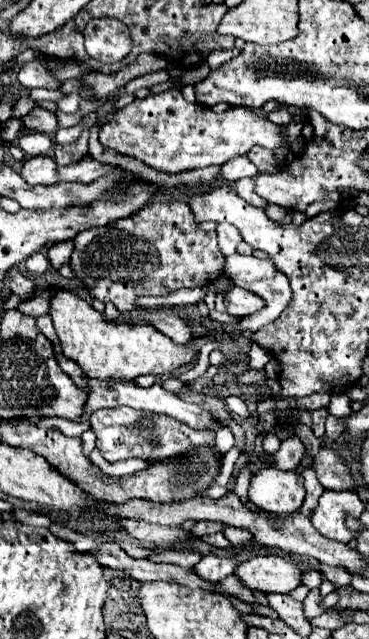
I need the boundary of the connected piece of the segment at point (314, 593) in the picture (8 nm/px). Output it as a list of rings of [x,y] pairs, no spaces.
[[[313,588],[313,590],[309,590],[307,598],[303,600],[305,618],[307,618],[307,620],[313,620],[315,616],[321,616],[321,614],[325,614],[327,610],[335,608],[335,604],[337,604],[337,592],[331,592],[329,596],[323,598],[323,596],[319,594],[319,588]]]

